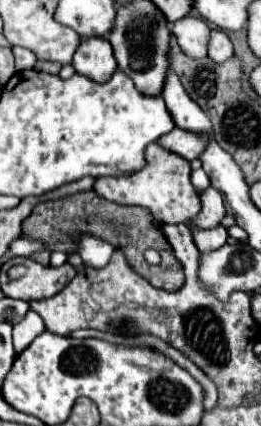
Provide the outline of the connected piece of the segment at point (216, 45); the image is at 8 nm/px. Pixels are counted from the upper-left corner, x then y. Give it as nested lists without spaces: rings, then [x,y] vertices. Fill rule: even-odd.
[[[213,31],[209,39],[209,59],[215,63],[225,63],[233,55],[233,45],[223,31]]]

